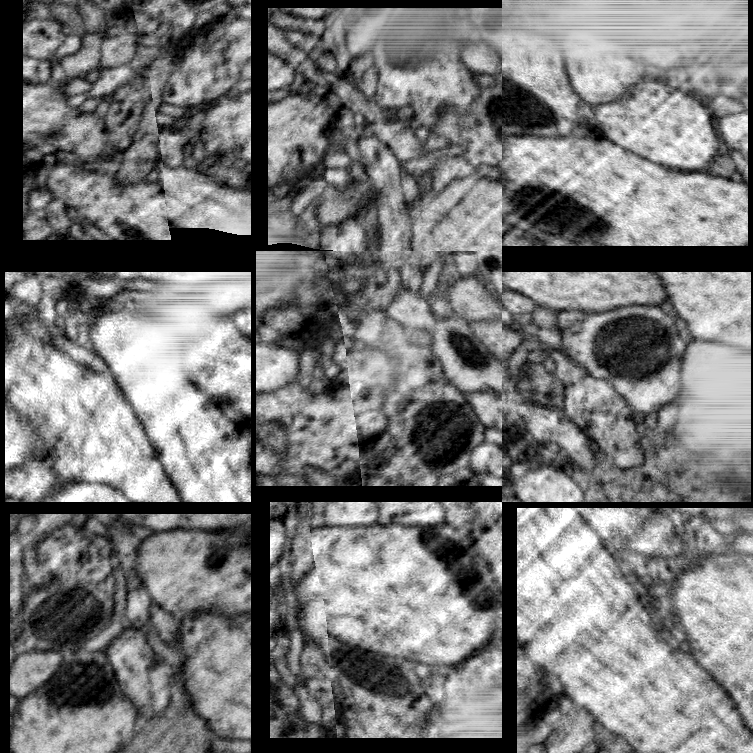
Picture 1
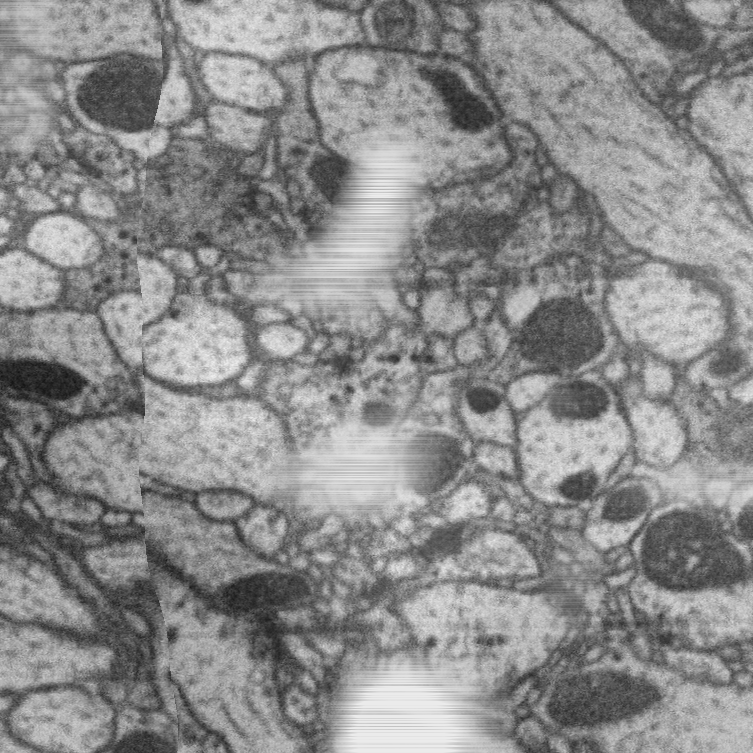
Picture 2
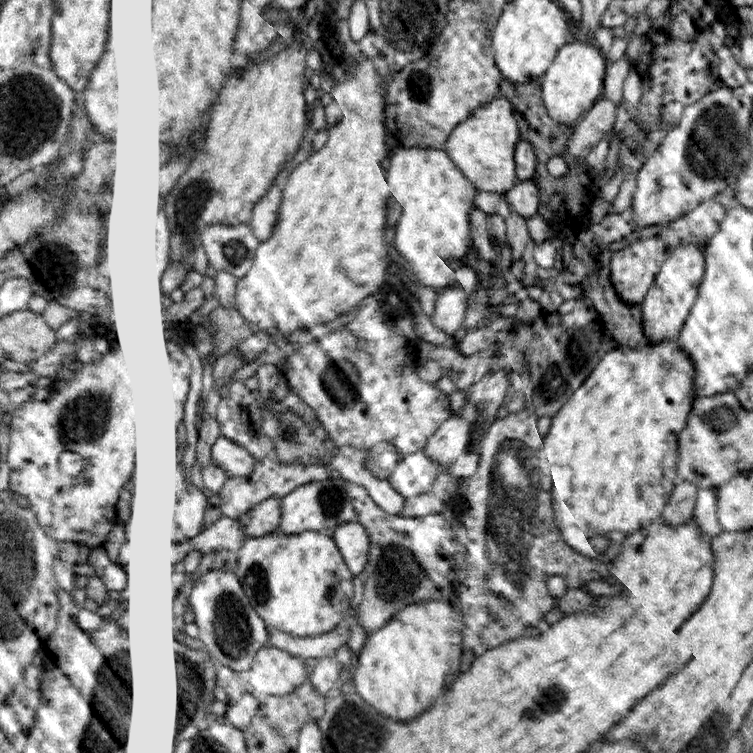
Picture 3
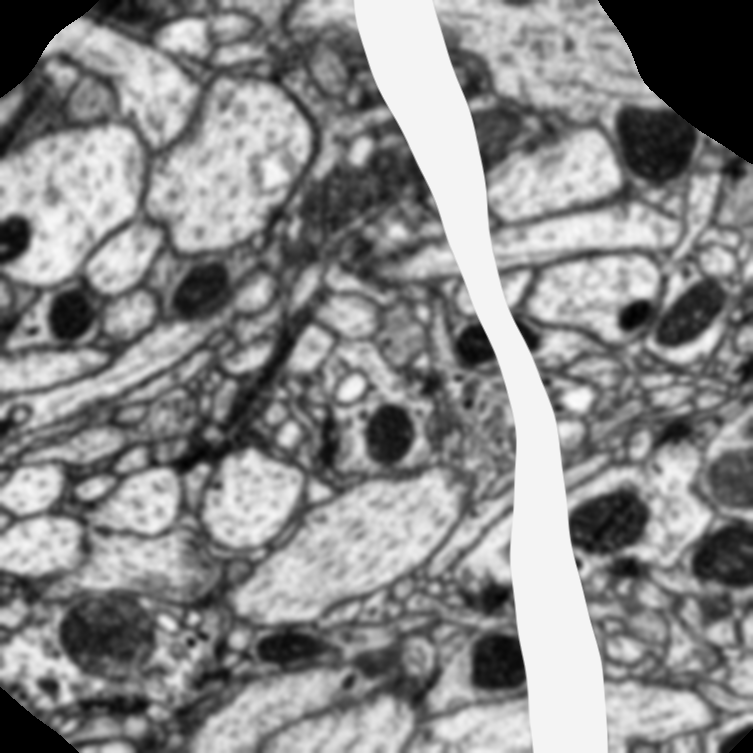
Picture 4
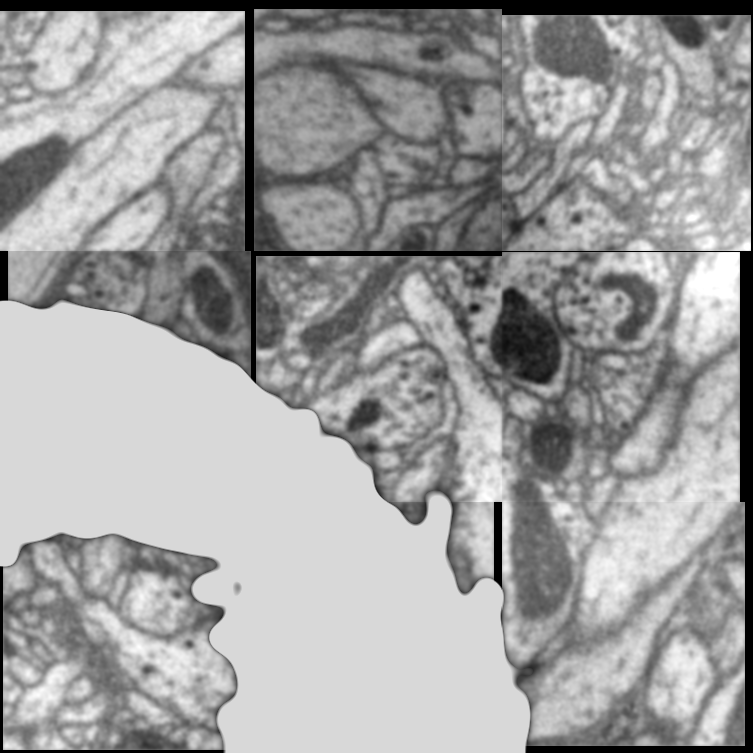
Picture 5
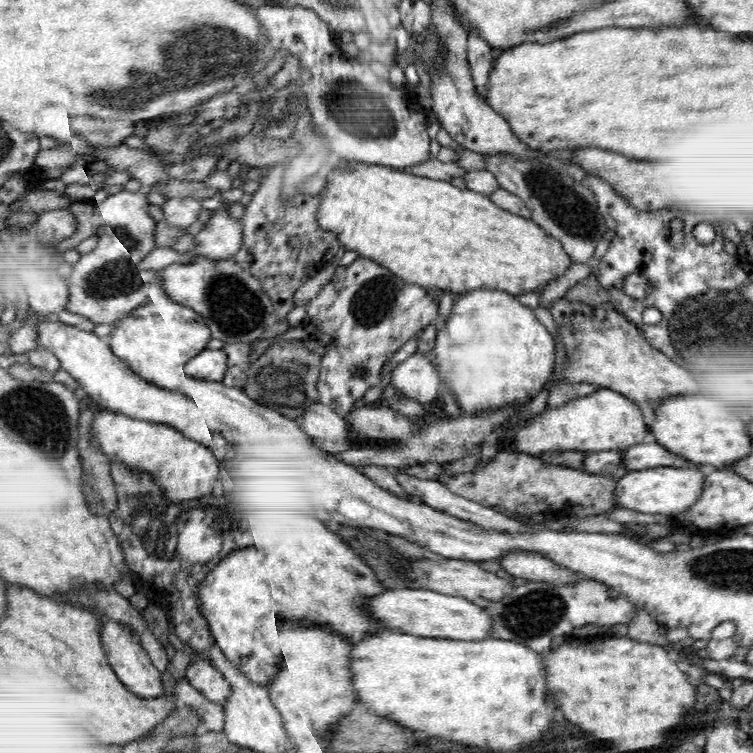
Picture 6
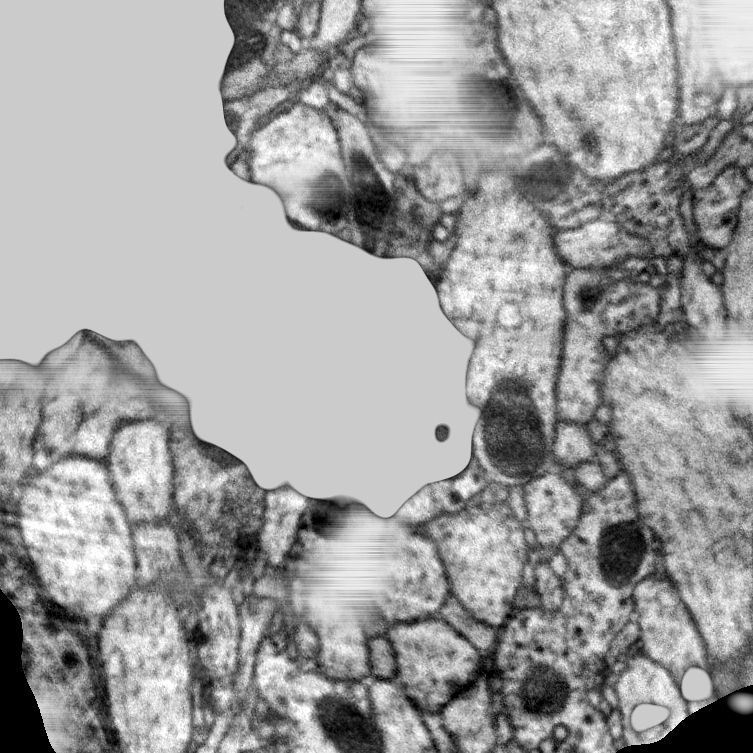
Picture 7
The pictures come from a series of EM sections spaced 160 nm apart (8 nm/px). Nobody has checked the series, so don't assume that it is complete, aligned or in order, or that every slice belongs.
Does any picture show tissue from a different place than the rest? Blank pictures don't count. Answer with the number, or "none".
5

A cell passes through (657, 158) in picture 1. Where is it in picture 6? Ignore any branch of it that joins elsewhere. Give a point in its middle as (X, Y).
(500, 348)

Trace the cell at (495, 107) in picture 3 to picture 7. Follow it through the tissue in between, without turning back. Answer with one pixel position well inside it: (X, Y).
(408, 577)

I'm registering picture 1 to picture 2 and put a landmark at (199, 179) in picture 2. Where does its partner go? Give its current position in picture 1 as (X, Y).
(688, 489)

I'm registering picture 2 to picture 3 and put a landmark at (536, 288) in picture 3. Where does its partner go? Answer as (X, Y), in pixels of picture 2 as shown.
(286, 237)

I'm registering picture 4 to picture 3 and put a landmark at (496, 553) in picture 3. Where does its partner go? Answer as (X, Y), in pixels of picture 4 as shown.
(358, 193)

